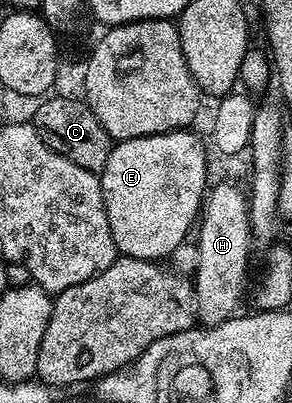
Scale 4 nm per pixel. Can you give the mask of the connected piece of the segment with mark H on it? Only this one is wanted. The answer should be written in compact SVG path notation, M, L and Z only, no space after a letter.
M218 185L209 190L204 198L204 206L200 211L200 224L196 229L196 237L198 233L198 270L192 273L192 284L194 286L194 298L196 299L196 305L198 307L198 321L203 326L209 327L211 325L219 325L229 319L229 317L235 316L239 312L238 304L242 301L242 287L246 281L246 267L250 263L250 245L252 246L252 234L250 231L250 203L247 194L238 185Z

